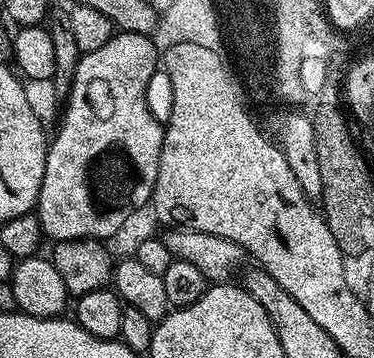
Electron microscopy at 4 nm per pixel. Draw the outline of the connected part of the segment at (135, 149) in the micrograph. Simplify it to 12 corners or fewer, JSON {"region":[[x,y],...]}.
{"region":[[161,53],[82,54],[37,202],[44,238],[108,239],[155,189]]}

